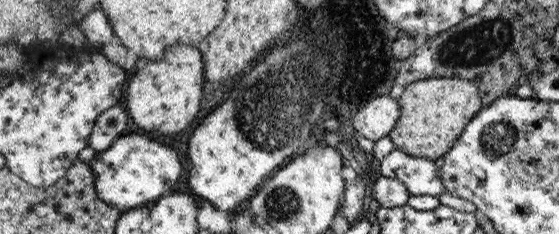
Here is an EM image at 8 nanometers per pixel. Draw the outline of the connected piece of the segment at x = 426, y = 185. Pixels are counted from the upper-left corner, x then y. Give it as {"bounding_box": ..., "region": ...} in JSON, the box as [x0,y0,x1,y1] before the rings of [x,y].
{"bounding_box":[380,148,445,196],"region":[[[395,148],[380,164],[381,176],[399,180],[410,195],[437,196],[445,192],[437,160],[412,157]]]}

